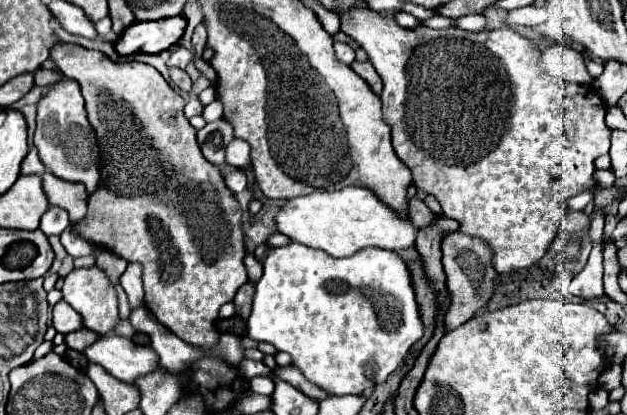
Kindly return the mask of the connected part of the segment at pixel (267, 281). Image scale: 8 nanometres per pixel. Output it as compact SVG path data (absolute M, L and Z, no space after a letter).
M289 243L283 249L271 249L263 261L263 277L255 287L247 335L253 341L269 341L277 351L289 353L293 365L329 395L363 395L399 367L407 351L421 339L423 319L413 277L395 251L367 247L357 255L337 259L325 255L325 251Z

